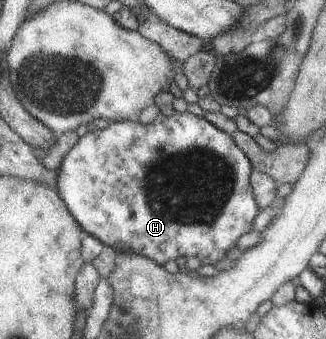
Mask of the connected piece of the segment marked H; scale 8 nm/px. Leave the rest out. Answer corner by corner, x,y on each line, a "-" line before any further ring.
174,111
170,116
158,112
152,122
148,122
148,124
141,124
136,119
114,120
109,123
104,129
90,128
84,136
78,138
76,144
61,158
60,165
56,169
56,174
58,174
56,192
72,218
76,220
85,233
96,237
104,244
104,247
131,251
162,266
168,260
174,260
178,256
182,256
182,258
194,256
194,258
200,260
202,265
216,264
218,260
225,256
226,251
235,245
240,236
251,231
252,219
259,211
249,187
249,176
253,168
244,152
234,144
230,134
218,130
206,119
187,111
183,113

